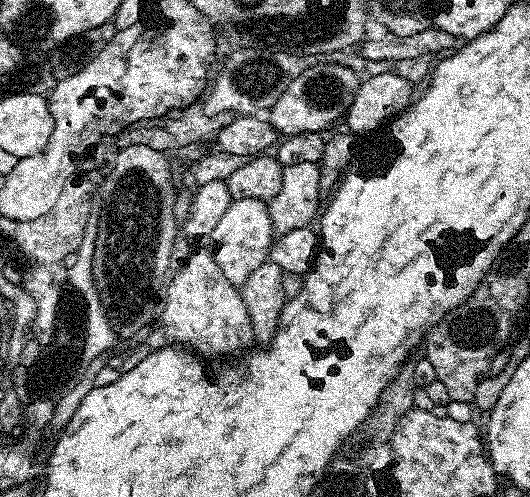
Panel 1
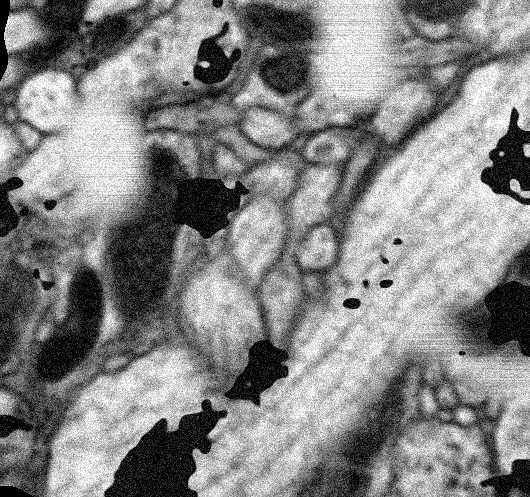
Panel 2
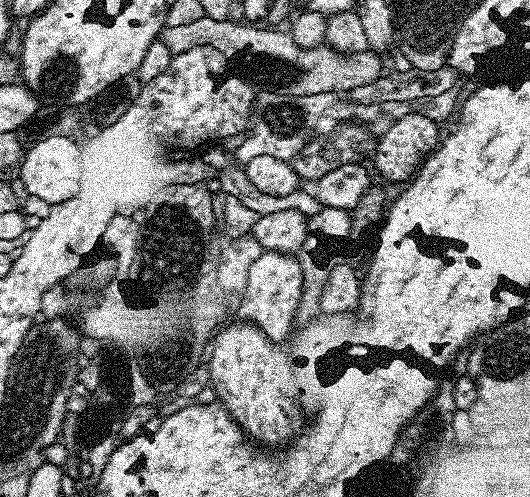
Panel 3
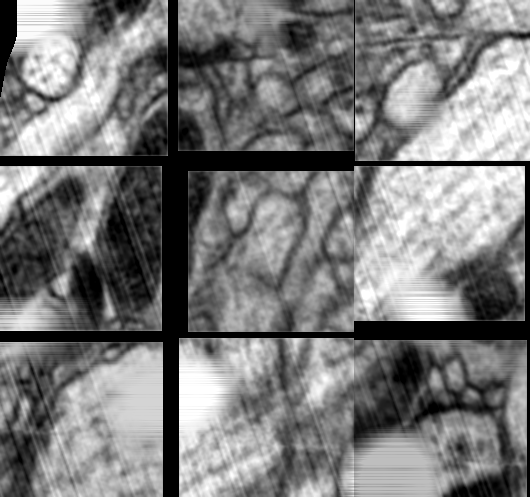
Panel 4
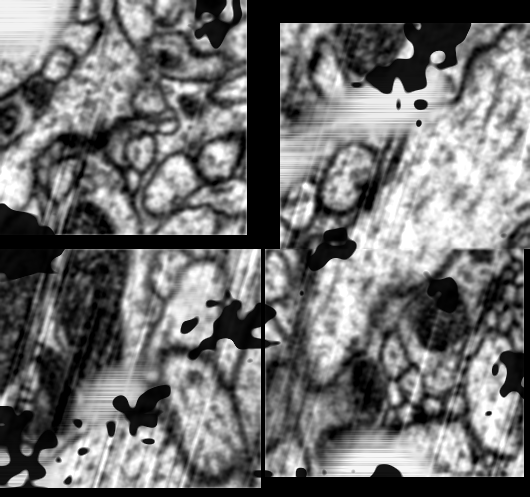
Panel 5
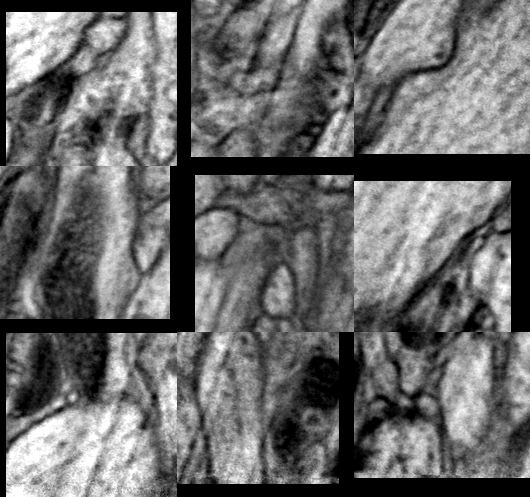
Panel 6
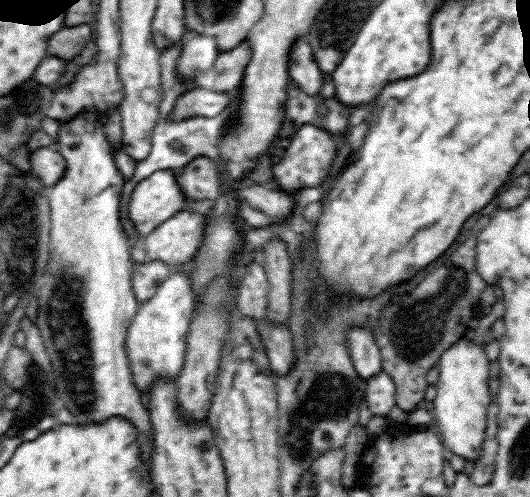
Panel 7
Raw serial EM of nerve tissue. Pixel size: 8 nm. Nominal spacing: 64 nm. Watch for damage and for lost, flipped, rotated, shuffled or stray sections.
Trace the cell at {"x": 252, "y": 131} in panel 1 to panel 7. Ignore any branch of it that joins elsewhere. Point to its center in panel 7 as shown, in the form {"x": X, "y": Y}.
{"x": 157, "y": 198}

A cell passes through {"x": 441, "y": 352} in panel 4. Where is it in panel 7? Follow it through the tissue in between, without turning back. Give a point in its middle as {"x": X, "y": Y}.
{"x": 361, "y": 343}

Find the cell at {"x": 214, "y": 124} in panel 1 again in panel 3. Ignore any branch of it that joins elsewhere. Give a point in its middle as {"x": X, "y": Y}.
{"x": 189, "y": 171}

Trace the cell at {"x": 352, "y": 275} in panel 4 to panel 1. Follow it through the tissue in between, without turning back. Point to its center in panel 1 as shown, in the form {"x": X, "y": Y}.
{"x": 293, "y": 283}

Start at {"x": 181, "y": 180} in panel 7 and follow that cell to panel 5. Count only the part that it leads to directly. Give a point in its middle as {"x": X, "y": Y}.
{"x": 218, "y": 158}

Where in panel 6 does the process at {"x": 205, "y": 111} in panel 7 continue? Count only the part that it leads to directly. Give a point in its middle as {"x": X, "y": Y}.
{"x": 251, "y": 83}

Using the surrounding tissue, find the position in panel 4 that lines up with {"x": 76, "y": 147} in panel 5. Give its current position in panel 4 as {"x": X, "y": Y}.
{"x": 163, "y": 63}

